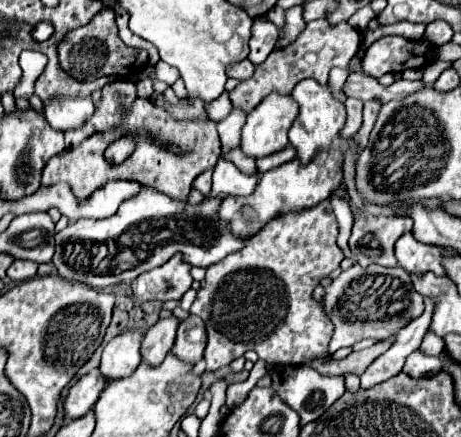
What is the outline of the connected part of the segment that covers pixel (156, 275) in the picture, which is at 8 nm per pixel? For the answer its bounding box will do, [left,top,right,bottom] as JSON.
[131,255,193,301]

